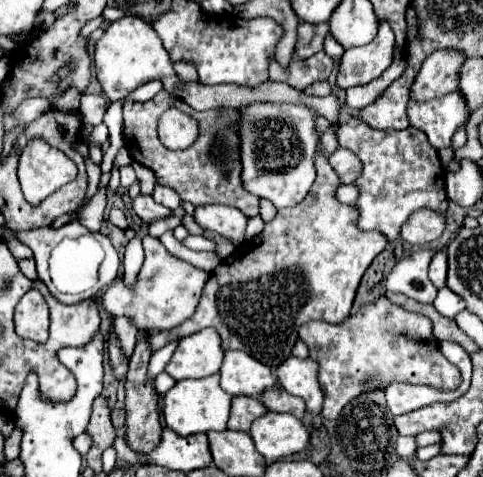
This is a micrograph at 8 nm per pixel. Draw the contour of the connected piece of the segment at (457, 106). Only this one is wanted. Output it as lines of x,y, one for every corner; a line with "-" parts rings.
451,92
429,102
409,100
411,126
423,130
429,142
441,150
451,146
451,136
467,118
467,106
459,92

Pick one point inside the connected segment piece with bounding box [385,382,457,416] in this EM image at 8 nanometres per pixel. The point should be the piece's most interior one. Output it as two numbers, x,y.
401,397

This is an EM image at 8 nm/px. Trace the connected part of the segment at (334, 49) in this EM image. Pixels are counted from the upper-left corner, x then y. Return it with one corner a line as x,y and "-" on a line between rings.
329,32
327,38
325,38
325,52
327,52
329,56
333,56
333,60
339,60
339,58
343,56
343,46
341,46
339,42
335,42
335,38
333,38
331,32

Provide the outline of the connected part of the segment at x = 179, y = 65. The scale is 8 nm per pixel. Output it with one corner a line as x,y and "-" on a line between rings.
175,62
175,72
181,80
197,80
197,70
193,70
189,62

